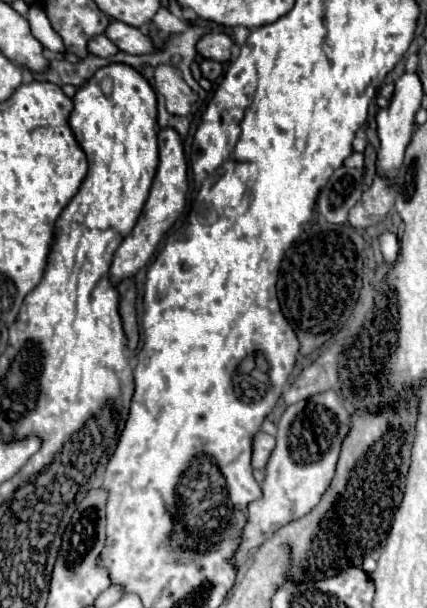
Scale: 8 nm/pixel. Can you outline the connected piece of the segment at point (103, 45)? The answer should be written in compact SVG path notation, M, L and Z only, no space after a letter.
M94 36L94 40L90 40L90 44L88 44L88 52L94 54L94 56L106 58L106 56L116 54L118 48L106 36Z

